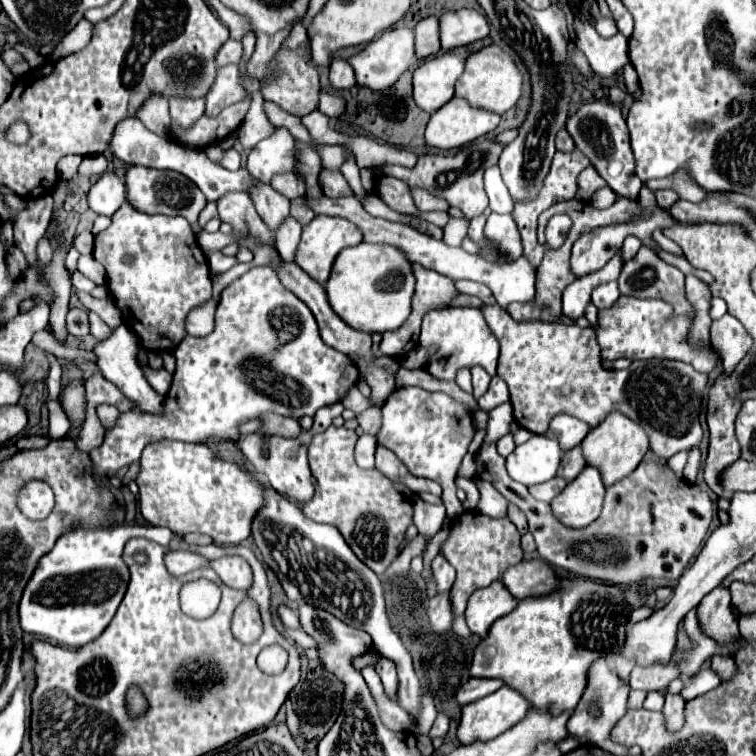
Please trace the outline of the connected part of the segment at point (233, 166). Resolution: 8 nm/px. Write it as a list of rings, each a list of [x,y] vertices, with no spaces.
[[[235,148],[227,150],[225,152],[225,160],[221,160],[221,164],[227,168],[227,170],[237,170],[241,167],[241,156]]]

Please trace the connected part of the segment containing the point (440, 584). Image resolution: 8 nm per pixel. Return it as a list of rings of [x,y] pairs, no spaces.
[[[435,556],[433,560],[433,578],[437,584],[437,592],[449,592],[455,580],[455,570],[449,566],[449,562],[443,560],[443,556]]]

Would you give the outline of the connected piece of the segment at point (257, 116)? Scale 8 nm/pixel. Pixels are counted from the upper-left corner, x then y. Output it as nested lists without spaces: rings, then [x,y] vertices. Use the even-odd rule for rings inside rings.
[[[247,78],[247,84],[245,84],[245,90],[251,92],[253,96],[251,108],[237,132],[237,142],[245,148],[253,148],[259,140],[263,140],[263,136],[269,136],[275,130],[263,112],[263,96],[261,96],[259,84],[261,82],[255,82],[251,78]]]

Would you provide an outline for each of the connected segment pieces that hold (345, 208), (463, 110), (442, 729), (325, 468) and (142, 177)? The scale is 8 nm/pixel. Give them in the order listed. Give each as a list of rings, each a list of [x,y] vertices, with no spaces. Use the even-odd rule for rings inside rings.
[[[321,196],[321,198],[305,198],[305,204],[315,212],[315,214],[325,214],[325,216],[341,216],[341,218],[347,218],[351,220],[353,224],[357,224],[361,230],[363,230],[363,240],[365,242],[381,242],[381,244],[393,244],[395,248],[401,248],[411,262],[417,262],[425,268],[431,268],[435,272],[441,272],[453,280],[475,280],[475,282],[481,282],[485,286],[491,288],[493,296],[497,298],[497,304],[501,308],[505,308],[507,304],[511,302],[533,302],[535,300],[535,268],[531,266],[529,260],[519,258],[517,262],[513,264],[503,264],[503,266],[497,266],[497,264],[489,264],[487,260],[481,260],[477,254],[469,254],[461,248],[451,248],[447,244],[443,244],[441,240],[435,240],[407,224],[393,224],[393,222],[387,222],[383,218],[373,218],[371,214],[367,214],[361,206],[361,202],[353,196],[349,198],[327,198],[327,196]]]
[[[455,96],[431,116],[425,130],[425,140],[435,148],[459,148],[495,130],[497,124],[499,114],[473,108],[465,98]]]
[[[439,712],[437,718],[435,718],[435,724],[431,728],[431,738],[435,736],[445,736],[449,730],[449,716],[445,712]]]
[[[329,426],[325,432],[313,436],[309,444],[309,466],[311,466],[311,474],[317,478],[317,486],[315,486],[315,496],[303,506],[303,514],[315,522],[337,526],[345,542],[357,554],[357,558],[365,562],[377,576],[383,576],[383,572],[391,566],[391,562],[401,554],[405,532],[413,524],[413,502],[405,494],[395,492],[391,480],[381,472],[361,470],[355,464],[355,456],[353,456],[355,442],[357,442],[357,434],[355,430],[349,428]]]
[[[131,166],[125,174],[125,184],[127,184],[127,192],[129,192],[129,202],[139,212],[183,216],[191,222],[191,226],[197,224],[197,216],[207,204],[207,198],[203,196],[203,192],[187,176],[181,176],[179,172],[155,170],[155,168],[145,168],[145,166]]]

